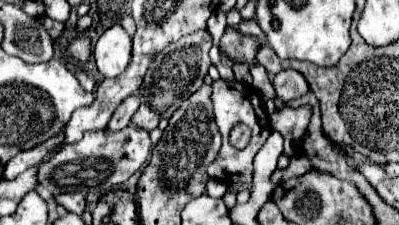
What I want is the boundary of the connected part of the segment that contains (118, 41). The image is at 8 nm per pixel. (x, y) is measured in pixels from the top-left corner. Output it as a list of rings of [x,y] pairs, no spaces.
[[[112,25],[94,45],[94,61],[104,77],[118,77],[130,63],[132,37],[122,25]]]

